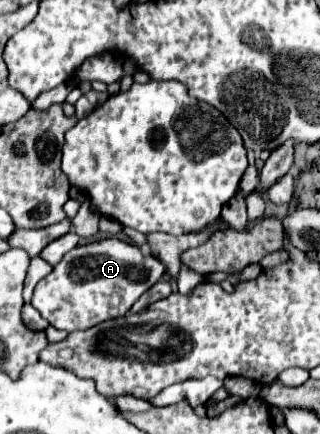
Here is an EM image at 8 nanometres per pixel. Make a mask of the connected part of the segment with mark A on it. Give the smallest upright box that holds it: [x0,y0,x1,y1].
[32,239,164,331]

